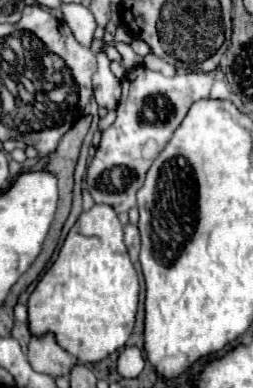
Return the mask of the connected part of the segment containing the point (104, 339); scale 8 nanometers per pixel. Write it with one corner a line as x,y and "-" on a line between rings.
95,204
91,210
83,212
77,218
59,250
59,258
43,274
43,278
31,292
27,302
29,332
33,336
45,336
47,332
51,332
57,344
61,344
61,348
65,348
77,360
85,364
99,362
125,346
135,324
137,304
139,304
139,278
123,244
123,226
111,206

